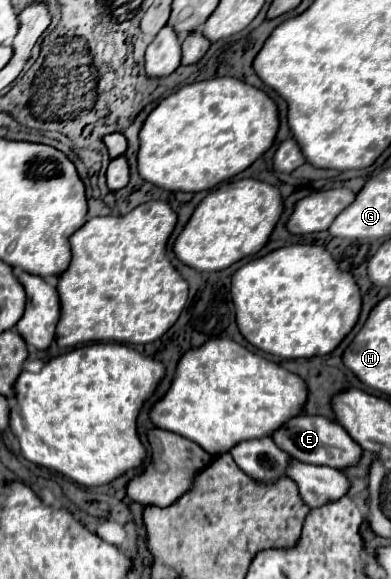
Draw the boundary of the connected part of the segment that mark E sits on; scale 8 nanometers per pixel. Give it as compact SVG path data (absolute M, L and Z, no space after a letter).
M301 414L297 418L291 418L283 428L279 428L273 434L273 440L277 442L279 448L283 448L295 460L305 462L305 464L319 464L319 466L331 466L331 468L345 470L349 466L357 466L363 456L363 448L357 446L353 438L349 438L349 432L339 422L331 422L323 416Z

